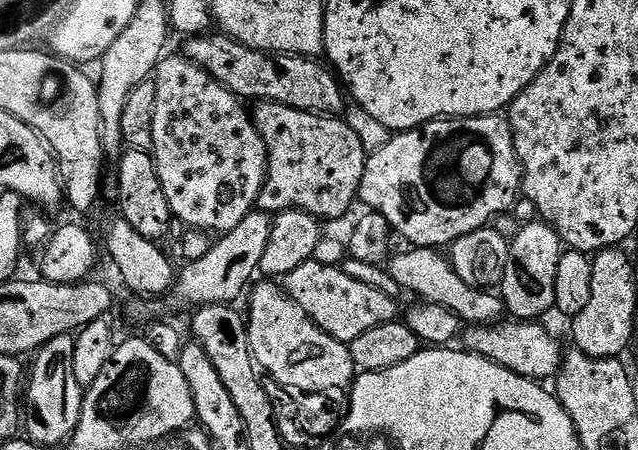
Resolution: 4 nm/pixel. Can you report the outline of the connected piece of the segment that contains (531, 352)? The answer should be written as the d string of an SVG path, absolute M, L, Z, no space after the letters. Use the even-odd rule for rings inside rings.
M502 320L488 326L473 324L462 333L461 342L470 353L491 359L517 375L534 380L556 377L563 357L558 342L537 322Z

